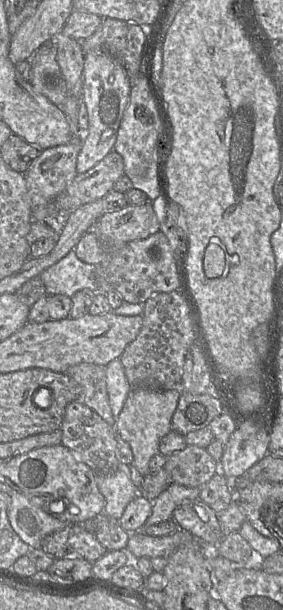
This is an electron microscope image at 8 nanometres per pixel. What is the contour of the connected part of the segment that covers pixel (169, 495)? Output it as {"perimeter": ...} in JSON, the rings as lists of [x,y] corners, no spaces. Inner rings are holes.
{"perimeter":[[[172,483],[152,502],[152,514],[144,528],[173,520],[173,512],[181,504],[199,498],[201,488],[190,488]]]}

